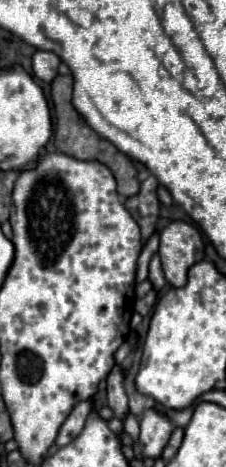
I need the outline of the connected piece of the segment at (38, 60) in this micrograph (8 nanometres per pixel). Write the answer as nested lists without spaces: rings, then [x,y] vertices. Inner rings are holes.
[[[37,51],[33,55],[33,73],[37,79],[49,83],[57,75],[59,63],[61,63],[61,59],[53,51]]]

